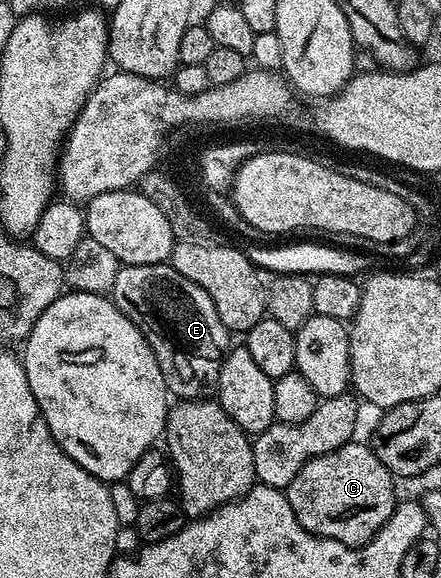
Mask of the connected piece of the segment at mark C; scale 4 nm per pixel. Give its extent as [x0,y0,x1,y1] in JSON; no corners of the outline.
[285,441,397,548]

